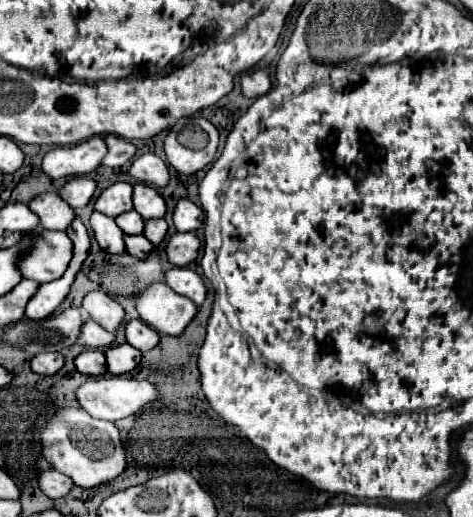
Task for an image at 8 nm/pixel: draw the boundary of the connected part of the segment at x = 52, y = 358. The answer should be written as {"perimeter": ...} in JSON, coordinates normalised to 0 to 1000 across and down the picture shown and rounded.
{"perimeter":[[[80,683],[68,691],[68,714],[89,725],[114,725],[135,710],[131,683]]]}

